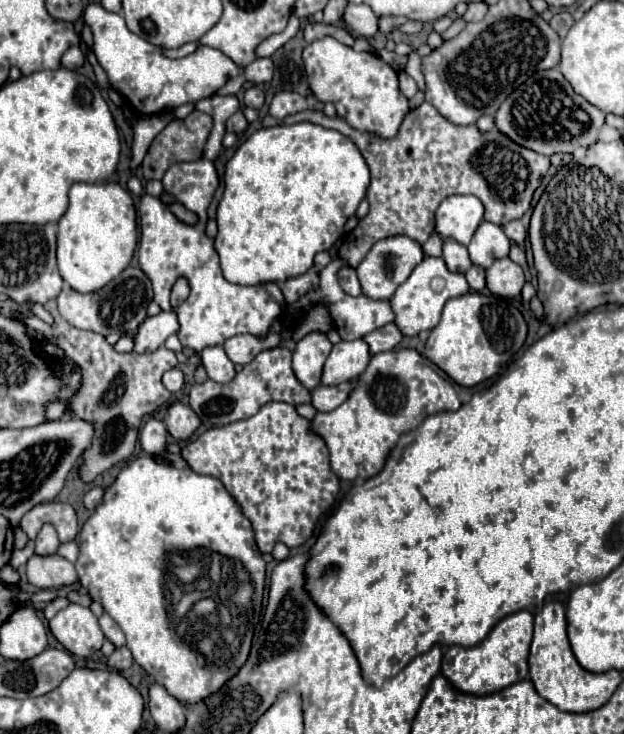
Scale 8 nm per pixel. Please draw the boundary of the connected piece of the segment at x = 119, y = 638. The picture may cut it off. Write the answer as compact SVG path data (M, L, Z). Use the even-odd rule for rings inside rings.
M103 613L103 615L99 617L99 625L101 625L105 637L107 637L115 647L125 645L125 635L123 635L123 631L119 629L119 625L117 625L107 613Z

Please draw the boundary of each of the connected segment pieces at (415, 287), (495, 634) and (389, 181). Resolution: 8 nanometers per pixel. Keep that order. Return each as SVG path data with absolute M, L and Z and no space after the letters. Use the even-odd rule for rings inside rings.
M425 257L409 275L409 279L399 285L399 289L395 291L393 299L391 299L391 309L395 313L395 325L399 327L399 331L405 337L415 337L421 331L431 331L439 319L441 319L441 311L447 299L459 297L469 293L469 285L465 281L465 275L461 273L451 273L445 267L445 261L441 257Z
M517 611L501 619L491 633L475 647L449 647L441 661L441 675L445 675L451 685L461 693L471 693L477 697L497 693L513 683L529 677L527 657L533 637L533 615L529 611Z
M429 103L407 113L395 139L379 139L371 133L357 131L339 117L325 117L323 111L307 109L283 119L285 125L295 125L295 121L315 121L315 125L343 133L359 147L369 165L369 213L345 237L341 247L341 259L351 267L357 267L369 249L385 237L405 235L423 245L435 229L437 207L451 195L479 197L485 207L485 221L495 225L503 227L509 221L521 219L531 207L535 189L551 167L549 157L513 143L497 129L481 133L475 125L453 125Z

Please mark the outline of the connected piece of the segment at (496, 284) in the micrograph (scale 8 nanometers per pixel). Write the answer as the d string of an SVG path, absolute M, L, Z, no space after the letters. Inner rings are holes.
M509 257L497 259L487 269L487 289L499 297L517 297L525 285L523 269Z

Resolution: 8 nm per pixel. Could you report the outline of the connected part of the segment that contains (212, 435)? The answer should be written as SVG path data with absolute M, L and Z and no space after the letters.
M271 401L249 419L207 429L181 449L181 457L195 473L211 475L225 485L251 521L261 553L271 553L275 543L285 543L287 547L303 545L311 537L319 515L333 505L339 491L339 479L331 471L325 441L315 441L311 421L287 403Z

